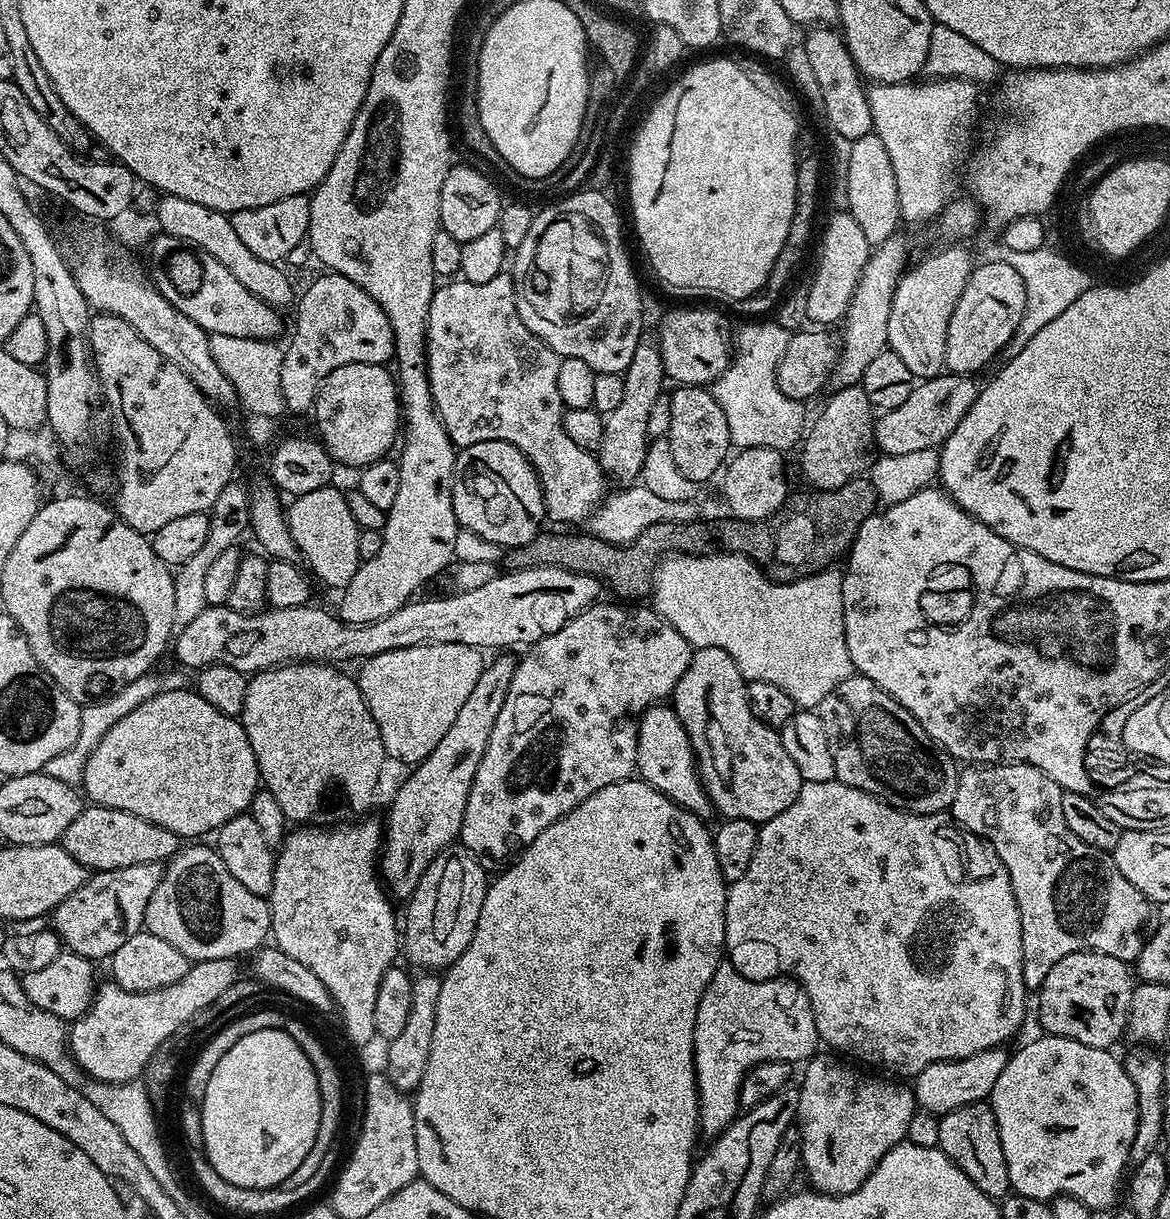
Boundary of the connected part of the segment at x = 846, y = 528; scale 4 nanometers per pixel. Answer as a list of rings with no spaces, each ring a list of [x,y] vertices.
[[[857,478],[838,486],[837,489],[824,491],[805,490],[789,495],[784,505],[772,516],[758,521],[716,520],[711,524],[707,518],[698,519],[690,524],[676,524],[674,521],[660,521],[650,526],[631,544],[611,544],[608,541],[599,540],[589,536],[584,530],[556,530],[560,532],[541,531],[529,544],[520,548],[510,548],[503,553],[502,564],[509,572],[519,572],[522,568],[539,566],[541,568],[561,568],[571,572],[581,572],[600,581],[601,585],[613,588],[620,597],[628,602],[636,602],[639,596],[647,597],[652,590],[652,574],[654,571],[654,559],[665,554],[683,554],[685,556],[712,556],[715,552],[739,552],[741,556],[748,557],[755,564],[760,565],[771,579],[777,582],[791,582],[802,580],[813,572],[822,572],[833,567],[836,559],[843,557],[851,548],[858,530],[866,517],[871,516],[874,508],[868,505],[870,496],[870,484],[867,479]]]

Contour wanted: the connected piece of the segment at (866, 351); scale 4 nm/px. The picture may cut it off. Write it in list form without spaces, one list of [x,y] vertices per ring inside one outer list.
[[[897,234],[886,238],[886,242],[875,245],[871,249],[866,266],[862,270],[862,278],[854,290],[854,298],[846,310],[842,321],[844,333],[838,336],[838,355],[834,360],[834,380],[836,376],[835,387],[837,389],[859,385],[866,374],[866,366],[878,358],[880,352],[888,348],[888,327],[890,326],[890,306],[894,302],[894,290],[898,286],[900,277],[904,275],[909,267],[908,244],[902,238],[903,235]]]

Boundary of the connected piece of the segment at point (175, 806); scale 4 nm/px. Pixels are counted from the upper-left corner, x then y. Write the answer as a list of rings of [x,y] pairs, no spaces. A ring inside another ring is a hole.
[[[191,687],[160,693],[115,722],[88,756],[82,781],[83,795],[93,805],[138,814],[181,838],[204,838],[230,818],[247,813],[260,787],[258,762],[239,719],[214,710]]]

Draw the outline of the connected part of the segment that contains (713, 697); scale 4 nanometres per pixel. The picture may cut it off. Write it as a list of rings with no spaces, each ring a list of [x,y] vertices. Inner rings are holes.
[[[695,649],[690,666],[686,666],[686,674],[678,678],[678,686],[672,691],[670,704],[676,709],[678,718],[690,738],[692,752],[698,761],[700,781],[704,784],[706,794],[712,799],[715,811],[721,812],[721,817],[749,820],[759,826],[782,814],[782,810],[786,810],[786,806],[790,806],[794,798],[798,798],[802,783],[798,766],[794,766],[794,758],[786,754],[786,746],[782,746],[779,731],[762,723],[754,714],[754,710],[750,710],[748,685],[734,658],[730,658],[726,650]]]

